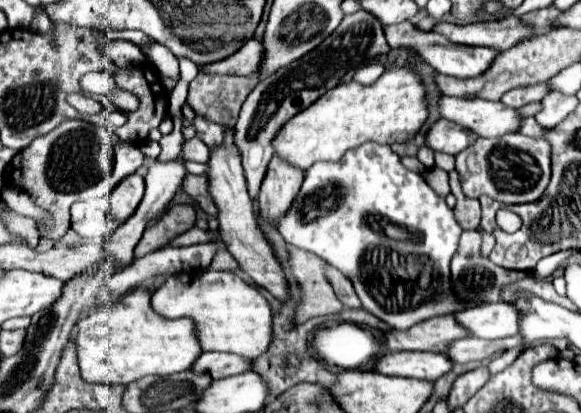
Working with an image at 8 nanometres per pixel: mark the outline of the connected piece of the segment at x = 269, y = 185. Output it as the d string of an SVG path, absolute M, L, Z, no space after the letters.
M277 154L271 158L267 166L267 174L261 184L259 192L259 208L265 218L271 218L273 224L277 224L279 216L285 214L285 210L291 206L293 198L297 196L303 182L303 172L289 166L283 158L277 158Z

